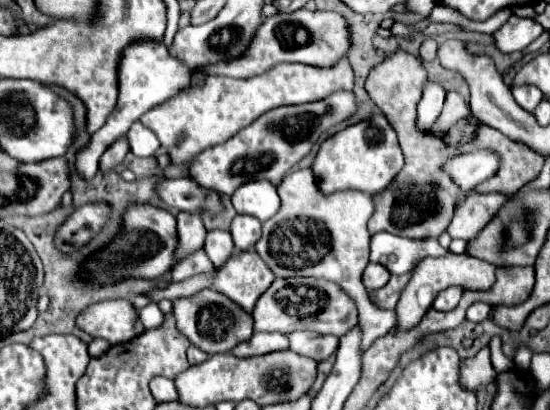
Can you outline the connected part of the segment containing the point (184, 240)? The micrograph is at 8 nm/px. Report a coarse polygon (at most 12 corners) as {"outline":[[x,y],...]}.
{"outline":[[197,213],[177,215],[177,259],[205,243],[205,225]]}

